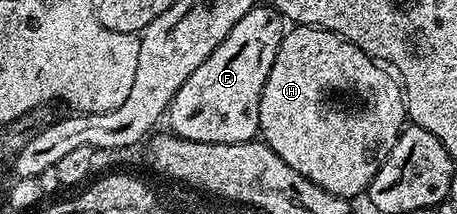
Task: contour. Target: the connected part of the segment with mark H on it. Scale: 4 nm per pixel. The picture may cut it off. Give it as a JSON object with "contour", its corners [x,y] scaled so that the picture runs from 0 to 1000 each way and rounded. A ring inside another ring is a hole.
{"contour":[[[637,126],[617,173],[604,290],[595,290],[595,327],[578,383],[565,556],[571,650],[604,701],[639,794],[665,813],[665,832],[691,850],[691,869],[724,916],[777,925],[790,897],[794,911],[858,682],[867,682],[893,561],[873,379],[834,313],[842,318],[821,266],[713,131]]]}

